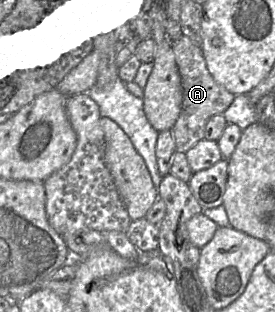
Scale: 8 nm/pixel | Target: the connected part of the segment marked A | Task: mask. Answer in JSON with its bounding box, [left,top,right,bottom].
[165,22,230,153]

